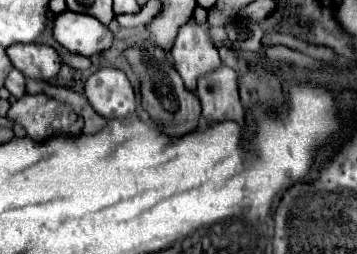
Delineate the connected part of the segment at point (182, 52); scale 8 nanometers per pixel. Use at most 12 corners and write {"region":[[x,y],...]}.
{"region":[[194,22],[180,28],[172,60],[188,90],[222,66]]}

